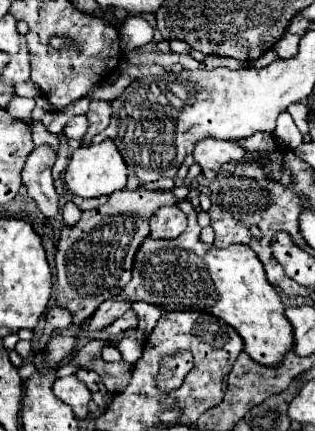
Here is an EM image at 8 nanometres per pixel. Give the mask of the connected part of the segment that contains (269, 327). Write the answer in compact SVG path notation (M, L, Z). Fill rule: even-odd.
M177 200L177 208L189 218L187 230L179 238L145 238L135 254L133 278L121 290L121 296L131 302L143 300L165 312L193 310L217 316L237 330L245 342L245 352L255 362L275 366L281 362L285 350L291 350L293 334L283 314L283 302L269 284L261 260L247 244L231 244L227 248L205 246L199 238L201 226L197 224L197 212L191 200Z

